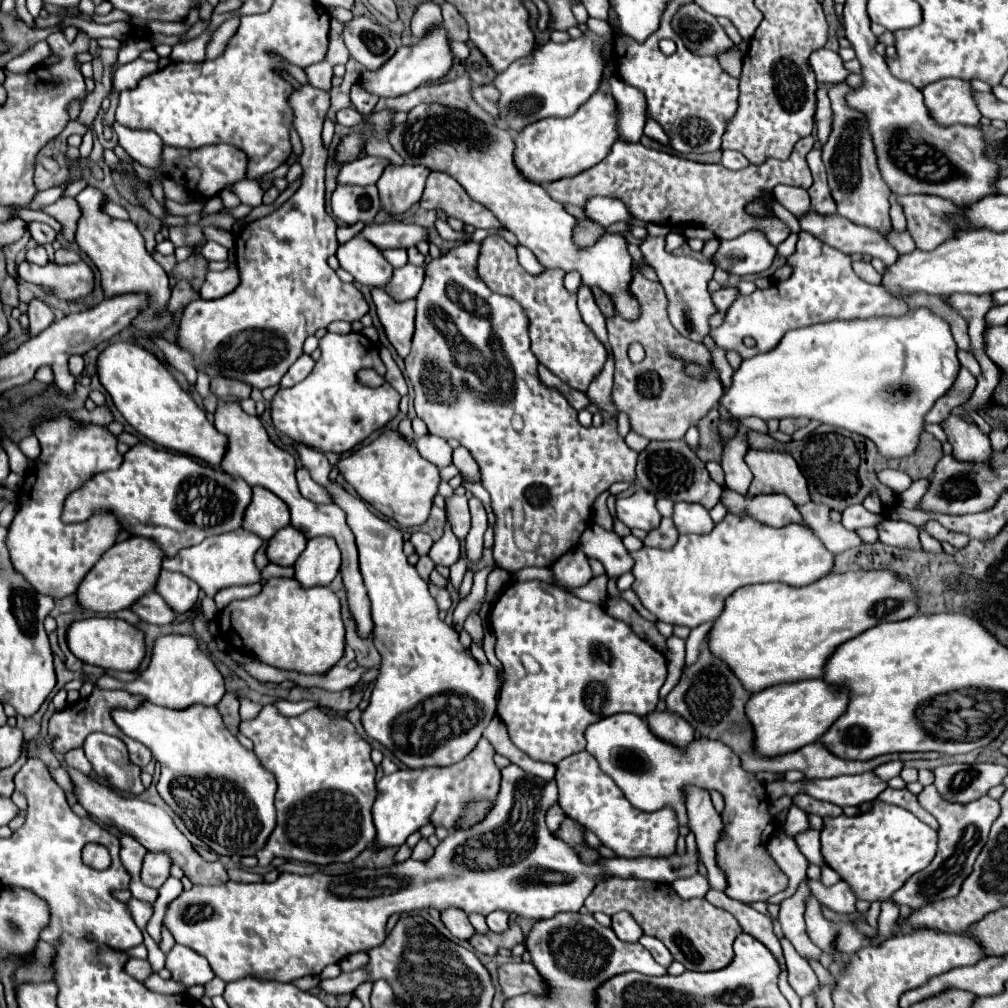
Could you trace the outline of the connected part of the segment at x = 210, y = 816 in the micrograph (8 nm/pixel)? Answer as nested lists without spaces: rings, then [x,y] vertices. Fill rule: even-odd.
[[[146,702],[136,710],[118,708],[112,712],[112,718],[126,736],[142,742],[152,750],[154,760],[158,760],[162,766],[162,774],[156,786],[158,794],[184,820],[186,828],[212,852],[224,856],[232,856],[232,852],[238,856],[254,856],[260,848],[264,848],[272,828],[276,826],[276,778],[272,772],[266,772],[252,750],[246,750],[238,738],[230,734],[216,706],[194,704],[186,710],[172,710]]]

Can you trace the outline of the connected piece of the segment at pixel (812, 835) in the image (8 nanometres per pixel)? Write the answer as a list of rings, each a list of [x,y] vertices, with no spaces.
[[[810,830],[810,832],[802,832],[796,838],[796,844],[800,848],[800,852],[810,860],[810,864],[816,864],[820,868],[828,866],[822,852],[820,852],[820,832],[818,830]]]

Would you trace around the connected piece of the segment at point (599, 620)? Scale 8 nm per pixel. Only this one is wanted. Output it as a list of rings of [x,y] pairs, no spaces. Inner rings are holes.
[[[528,580],[528,582],[516,582],[512,586],[508,586],[500,596],[498,600],[494,602],[492,610],[490,610],[490,626],[492,626],[492,632],[496,636],[496,656],[498,660],[502,662],[504,666],[504,672],[506,672],[506,680],[504,680],[504,686],[502,686],[502,694],[500,694],[500,708],[498,708],[498,716],[502,718],[502,722],[506,724],[508,728],[508,734],[512,738],[512,742],[524,750],[530,758],[534,760],[544,760],[544,762],[550,762],[550,764],[558,764],[562,758],[574,754],[574,752],[580,752],[586,748],[586,740],[584,740],[584,732],[590,724],[606,718],[606,716],[612,716],[612,714],[620,714],[620,712],[632,712],[632,714],[638,714],[642,718],[648,716],[648,712],[654,712],[656,710],[656,704],[658,704],[658,692],[666,680],[666,658],[656,650],[652,648],[648,642],[640,640],[628,624],[620,622],[620,620],[614,620],[612,616],[608,616],[598,604],[592,604],[592,602],[584,602],[556,586],[548,586],[546,582],[540,582],[540,580]]]

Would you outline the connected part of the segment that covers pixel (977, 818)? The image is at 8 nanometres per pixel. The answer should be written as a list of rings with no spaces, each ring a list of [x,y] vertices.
[[[926,786],[918,794],[918,800],[938,820],[940,828],[938,828],[938,852],[936,852],[934,860],[930,862],[930,866],[924,868],[922,872],[918,872],[918,874],[914,874],[892,896],[892,900],[896,904],[906,904],[910,908],[920,908],[920,906],[926,906],[930,902],[956,896],[960,892],[964,878],[970,874],[972,864],[974,864],[976,856],[980,854],[986,838],[988,838],[992,822],[1000,814],[998,802],[988,798],[988,796],[982,796],[978,800],[970,802],[970,804],[950,804],[950,802],[940,798],[940,794],[936,792],[934,786]]]

